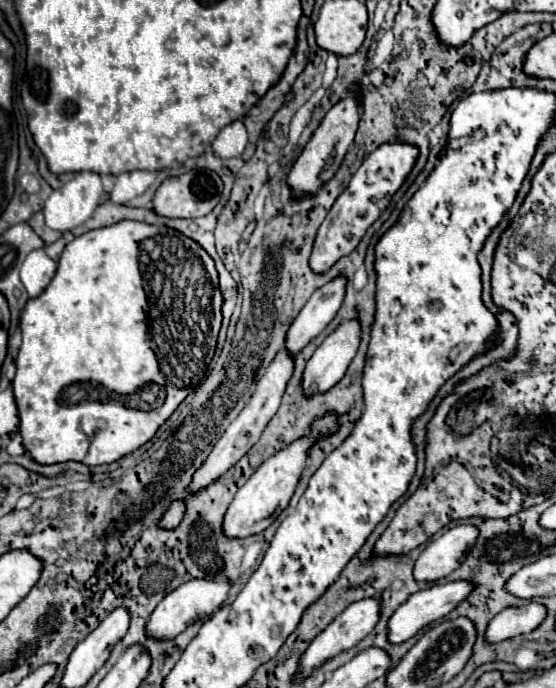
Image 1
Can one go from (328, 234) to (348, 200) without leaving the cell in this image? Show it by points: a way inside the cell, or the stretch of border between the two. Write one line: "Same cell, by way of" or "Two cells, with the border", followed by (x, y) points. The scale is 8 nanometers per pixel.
Same cell, by way of (343, 218)

